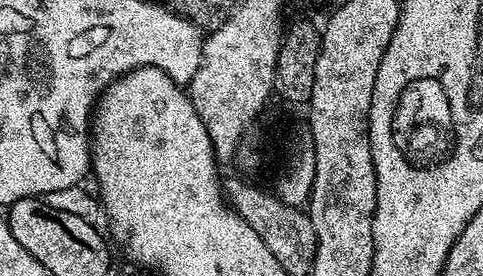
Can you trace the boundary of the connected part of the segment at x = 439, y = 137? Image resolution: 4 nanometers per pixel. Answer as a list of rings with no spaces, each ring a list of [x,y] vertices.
[[[417,76],[414,80],[405,80],[401,84],[401,92],[394,102],[392,120],[392,138],[396,148],[409,162],[409,172],[413,172],[416,180],[424,176],[433,176],[433,172],[441,172],[453,156],[457,156],[457,116],[453,116],[453,104],[449,100],[449,88],[443,87],[443,82],[433,76]]]

